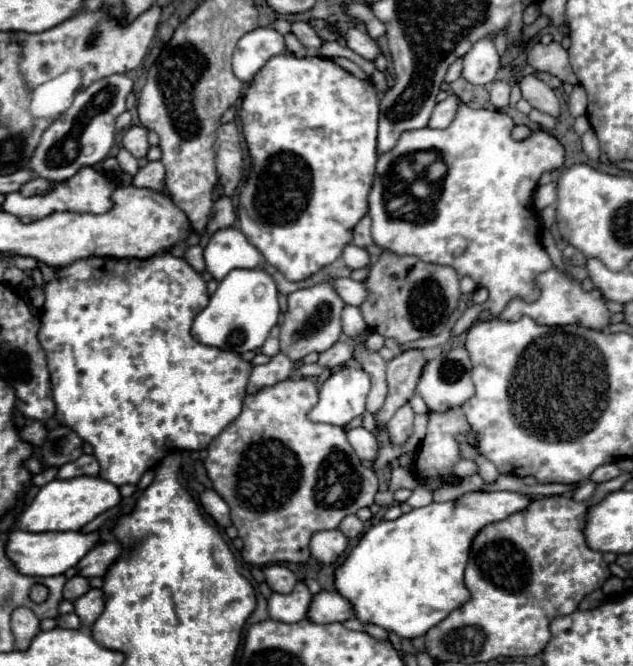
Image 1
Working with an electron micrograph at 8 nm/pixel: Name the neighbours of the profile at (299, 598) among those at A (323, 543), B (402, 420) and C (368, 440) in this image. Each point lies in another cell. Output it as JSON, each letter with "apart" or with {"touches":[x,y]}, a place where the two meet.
{"A":"apart","B":"apart","C":"apart"}

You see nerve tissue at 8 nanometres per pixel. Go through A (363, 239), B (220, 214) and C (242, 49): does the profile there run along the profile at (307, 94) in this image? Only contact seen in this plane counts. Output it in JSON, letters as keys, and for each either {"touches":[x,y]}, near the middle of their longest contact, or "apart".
{"A":{"touches":[355,225]},"B":{"touches":[236,213]},"C":{"touches":[265,65]}}

